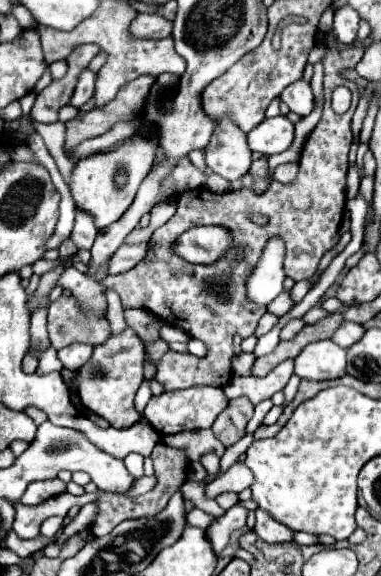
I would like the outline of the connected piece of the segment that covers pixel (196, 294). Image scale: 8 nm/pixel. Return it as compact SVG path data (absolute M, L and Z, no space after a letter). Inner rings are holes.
M355 43L355 47L347 51L337 51L335 47L327 45L327 53L323 59L325 67L325 111L319 125L311 131L299 159L299 175L291 185L283 185L271 181L267 191L255 193L253 189L239 189L229 193L213 193L205 187L199 189L183 189L175 191L169 199L175 201L177 211L175 215L161 225L151 235L151 251L147 251L147 259L135 265L131 271L105 277L103 287L113 289L119 293L123 307L147 307L153 315L161 317L169 325L183 327L191 337L201 339L207 345L205 357L195 357L187 353L173 353L165 355L165 343L155 341L151 347L145 343L145 355L151 363L157 365L155 379L165 385L167 391L171 389L185 389L191 385L211 385L223 387L231 379L229 359L233 357L233 337L239 333L241 337L253 335L259 317L267 311L265 307L257 307L249 303L245 297L245 279L255 267L255 261L261 255L263 245L269 237L279 235L285 239L287 255L285 267L289 269L291 279L301 279L301 267L319 267L321 257L339 241L339 223L345 211L345 177L347 177L347 155L353 141L351 135L351 117L357 107L357 85L339 77L339 71L345 67L355 67L357 61L363 57L363 47ZM339 85L345 85L353 91L351 109L345 115L337 115L331 109L331 91ZM261 213L269 217L267 225L257 225L249 219L249 215ZM211 223L211 225L225 225L233 237L235 245L221 261L203 267L191 265L185 259L179 259L171 251L171 243L175 239L197 225Z

